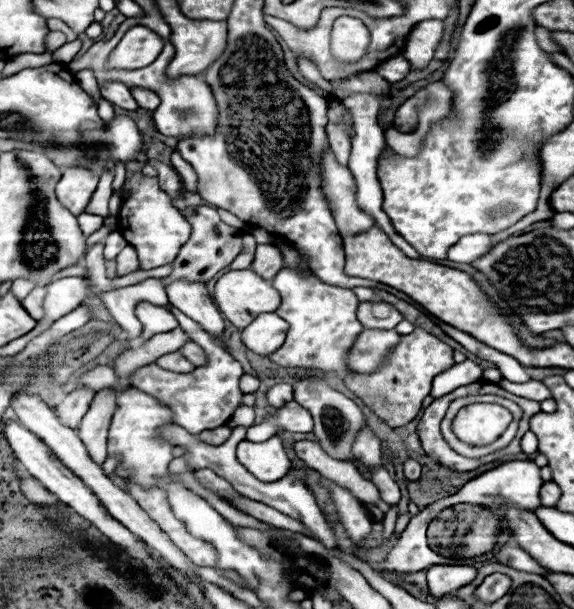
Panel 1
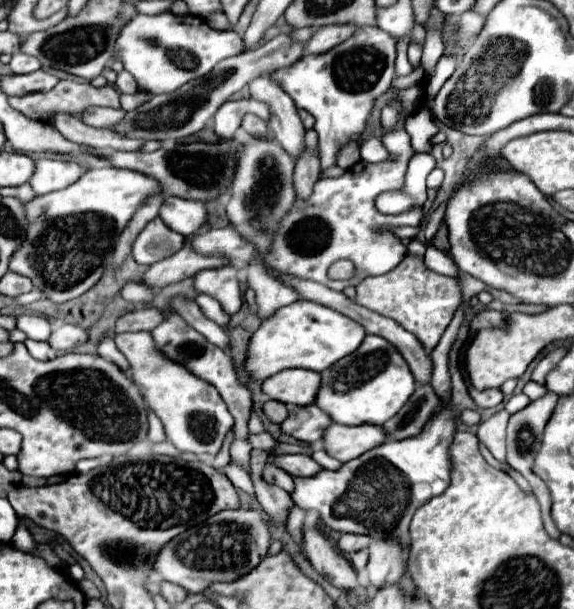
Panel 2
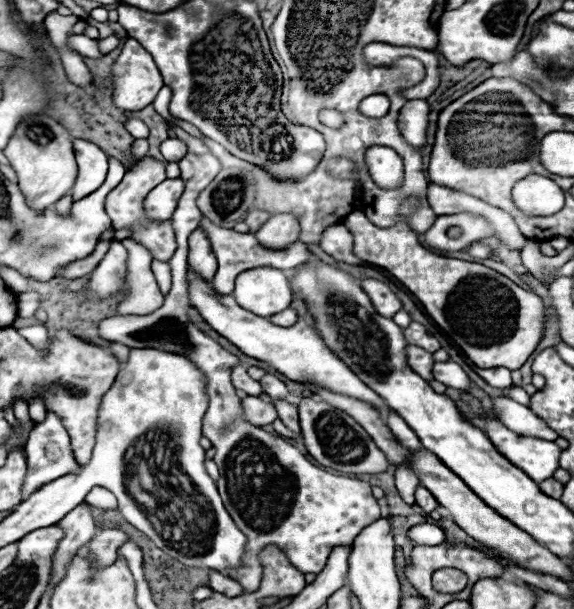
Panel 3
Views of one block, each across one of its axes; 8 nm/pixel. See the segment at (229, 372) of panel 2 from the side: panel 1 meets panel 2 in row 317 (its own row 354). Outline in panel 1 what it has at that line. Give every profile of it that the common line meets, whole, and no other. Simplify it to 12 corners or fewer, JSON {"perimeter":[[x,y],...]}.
{"perimeter":[[180,352],[160,356],[156,364],[170,372],[190,372],[196,366]]}

